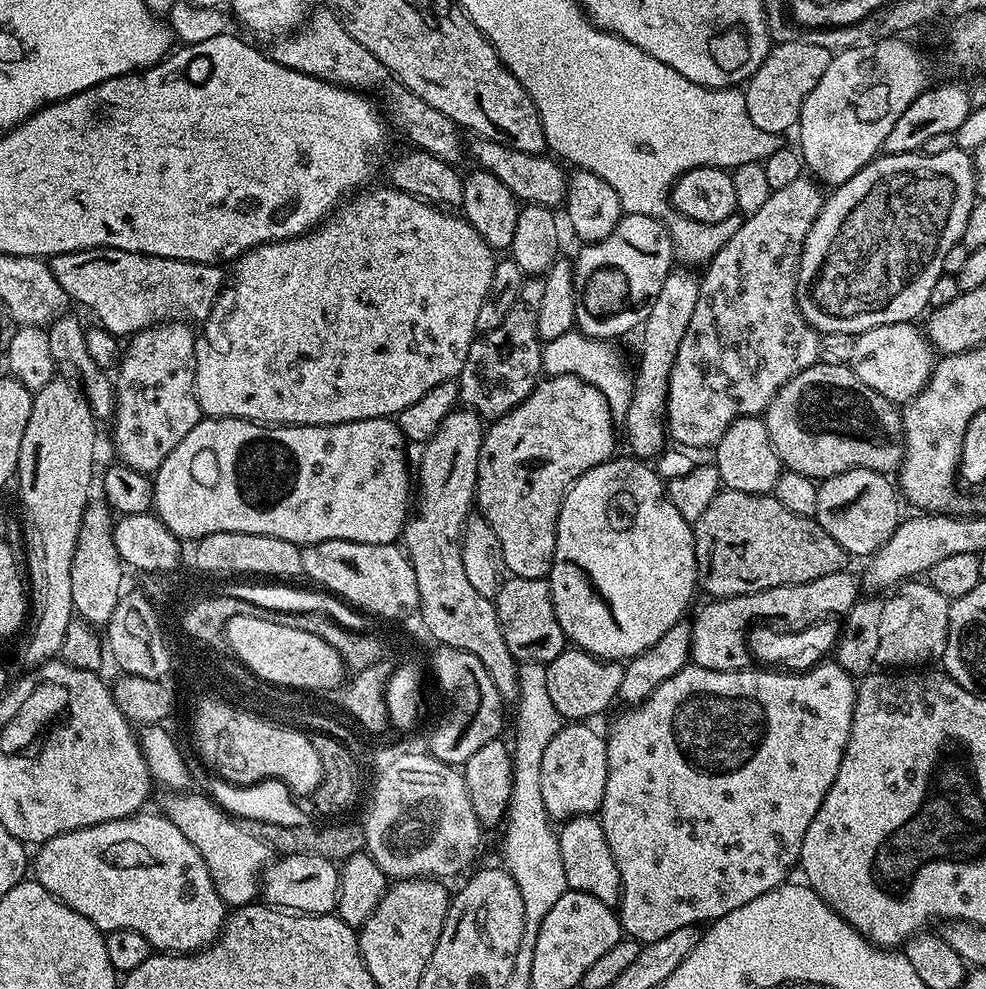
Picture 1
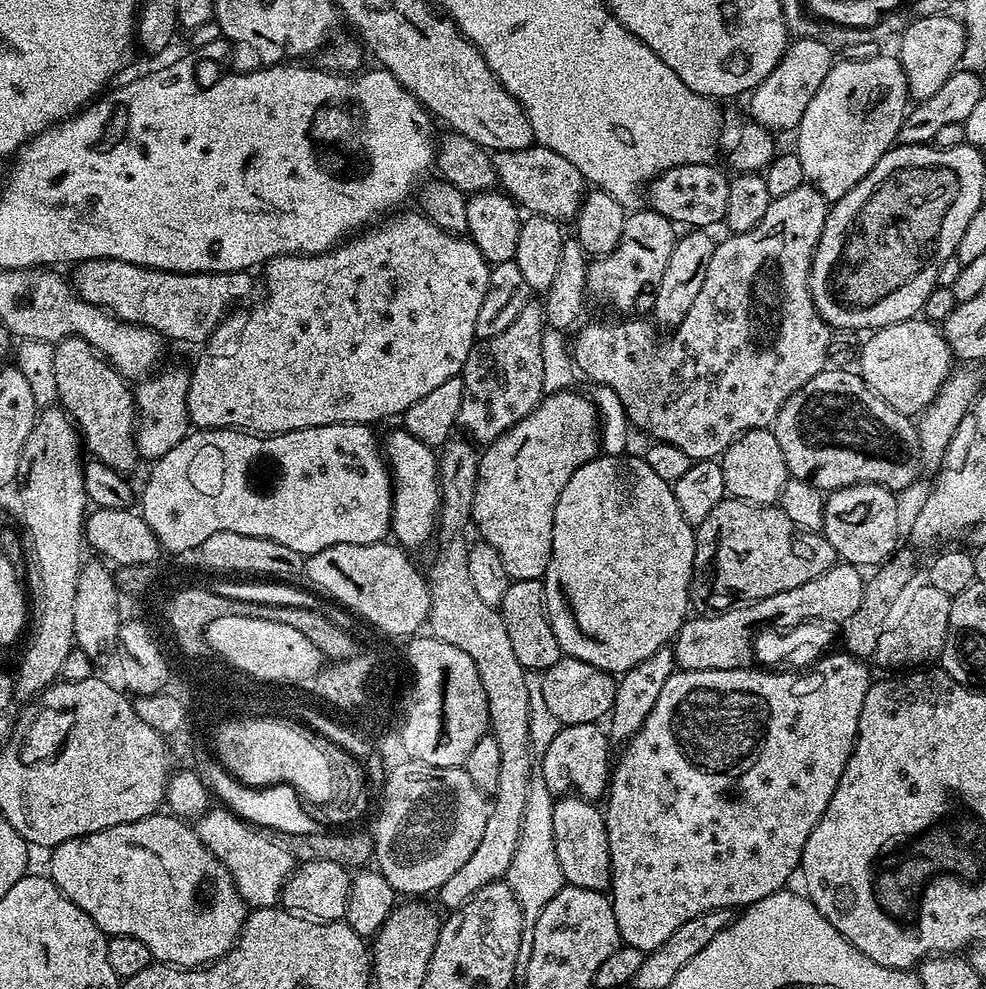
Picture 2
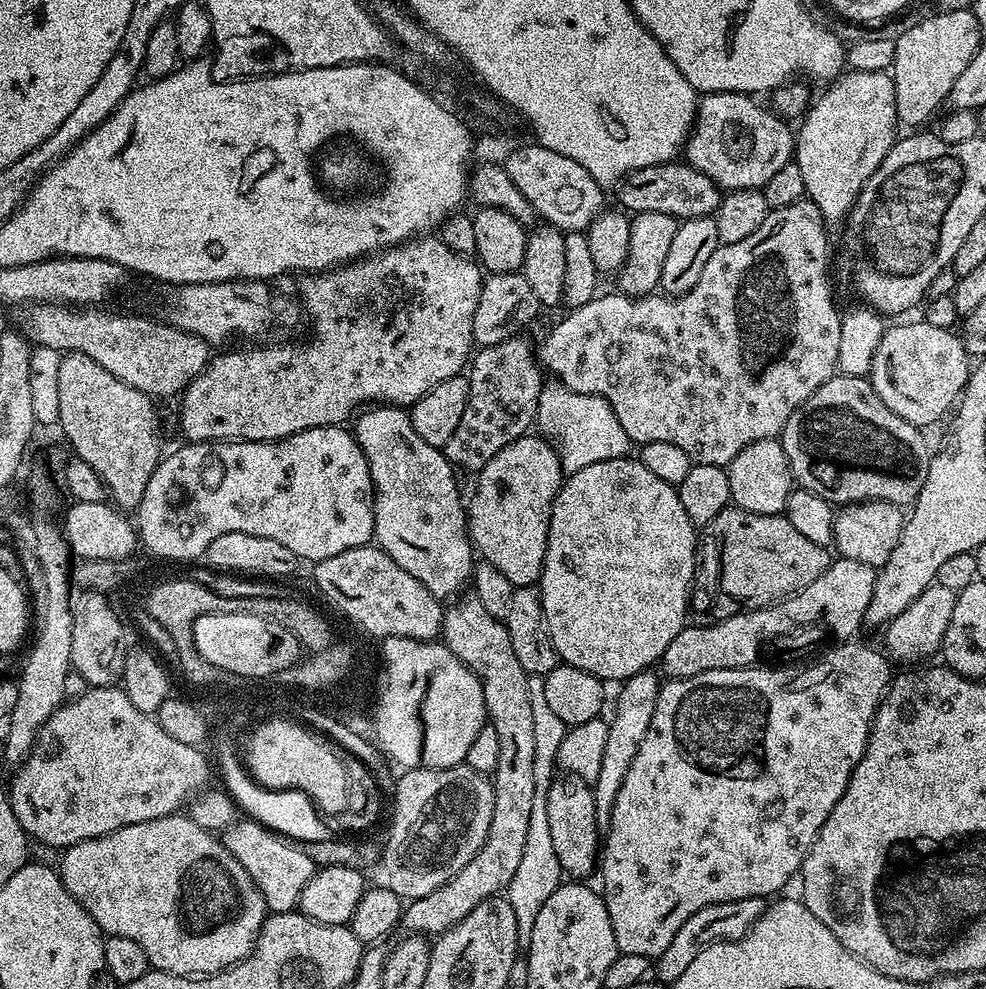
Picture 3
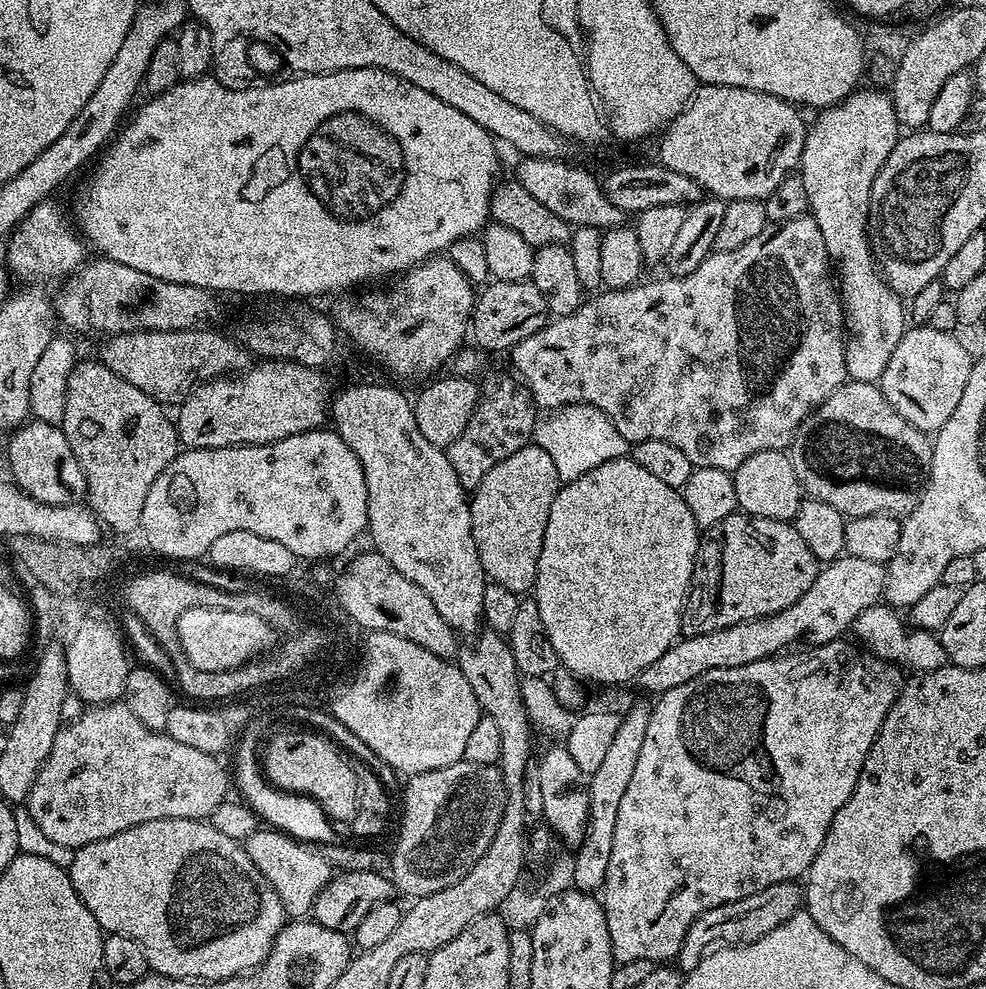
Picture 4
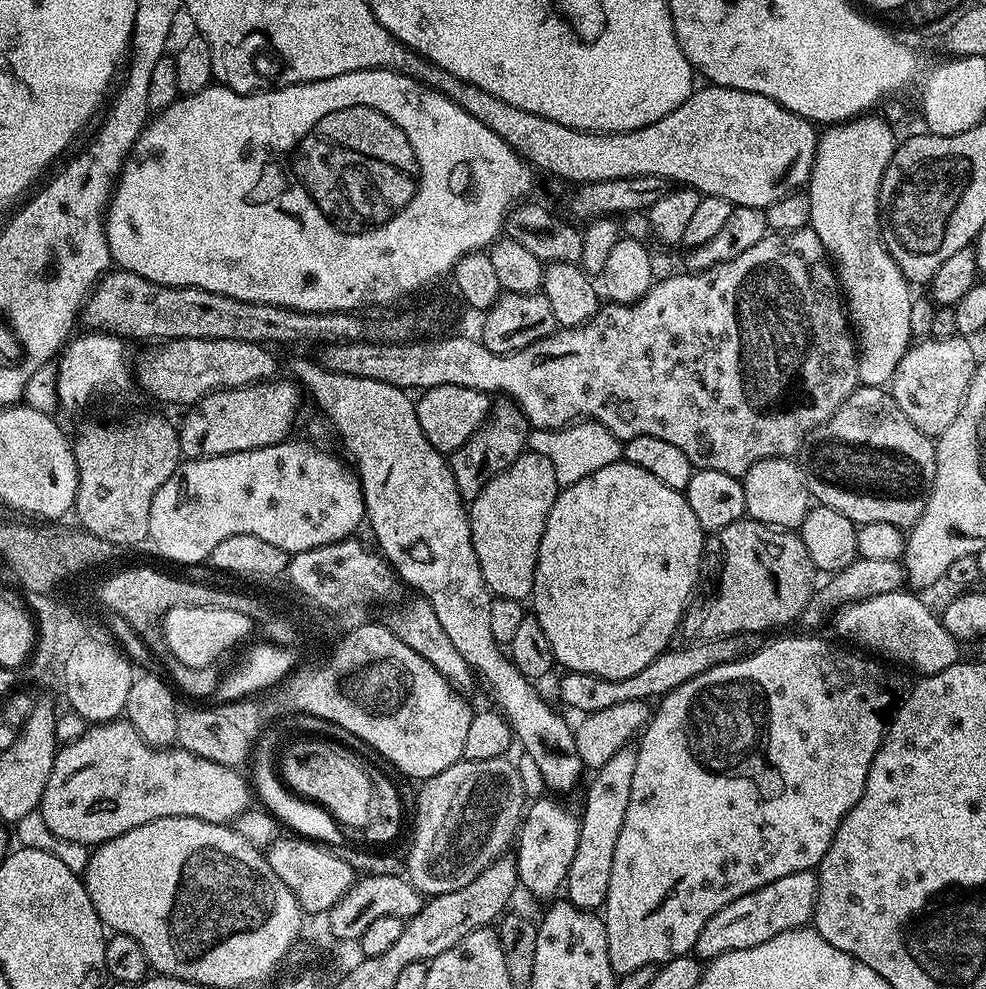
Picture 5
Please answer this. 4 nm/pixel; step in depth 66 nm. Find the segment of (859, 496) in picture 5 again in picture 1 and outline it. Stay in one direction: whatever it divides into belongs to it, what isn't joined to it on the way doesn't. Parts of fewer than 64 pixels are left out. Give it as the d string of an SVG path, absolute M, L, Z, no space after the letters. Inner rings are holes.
M817 362L790 378L774 394L762 413L770 442L787 471L806 474L819 482L851 468L869 468L875 472L892 474L900 467L904 446L904 421L894 409L893 401L882 398L862 378L858 378L847 363Z

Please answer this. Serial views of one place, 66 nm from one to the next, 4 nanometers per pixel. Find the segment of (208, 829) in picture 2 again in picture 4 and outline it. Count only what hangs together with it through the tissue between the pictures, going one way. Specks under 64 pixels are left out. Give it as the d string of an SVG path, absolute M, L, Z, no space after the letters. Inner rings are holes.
M268 826L250 833L243 845L246 854L250 854L250 862L258 866L266 882L274 886L285 913L292 918L307 917L318 894L334 875L334 869L326 862L323 851Z

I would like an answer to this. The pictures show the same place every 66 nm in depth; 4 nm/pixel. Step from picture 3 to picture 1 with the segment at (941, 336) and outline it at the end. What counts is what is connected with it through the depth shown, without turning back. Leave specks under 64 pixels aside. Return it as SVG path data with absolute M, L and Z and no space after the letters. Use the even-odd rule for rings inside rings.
M915 323L887 324L859 333L851 341L846 363L870 390L893 402L912 400L926 386L932 373L934 349ZM917 328L917 329L916 329ZM853 343L853 344L852 344ZM900 400L900 401L899 401Z

